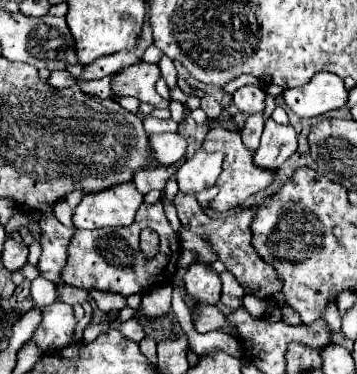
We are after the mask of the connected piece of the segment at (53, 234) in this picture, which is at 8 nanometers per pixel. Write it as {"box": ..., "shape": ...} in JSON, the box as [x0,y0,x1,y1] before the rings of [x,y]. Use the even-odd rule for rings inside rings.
{"box":[37,215,73,285],"shape":[[[43,215],[39,219],[39,225],[43,229],[41,235],[41,259],[37,263],[37,269],[45,279],[51,279],[55,285],[65,285],[61,279],[61,271],[67,265],[67,247],[73,237],[73,229],[67,229],[57,221],[55,215]]]}

